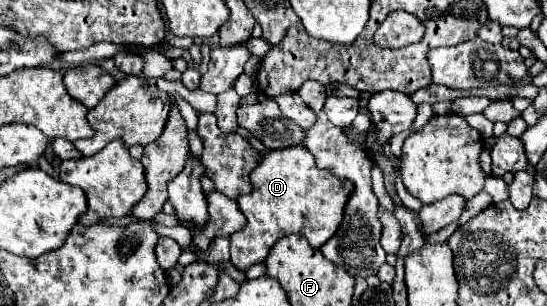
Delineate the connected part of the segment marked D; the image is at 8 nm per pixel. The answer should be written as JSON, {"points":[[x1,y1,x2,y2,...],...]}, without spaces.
{"points":[[306,147,268,151,250,173,250,183,252,191,236,199,248,223,242,231,230,235,230,261,240,271,266,261,272,245,290,233,304,235,314,249,324,245,336,233,342,221,346,197,352,189,350,181,342,181,330,173,322,173,322,169,316,169,314,157]]}

